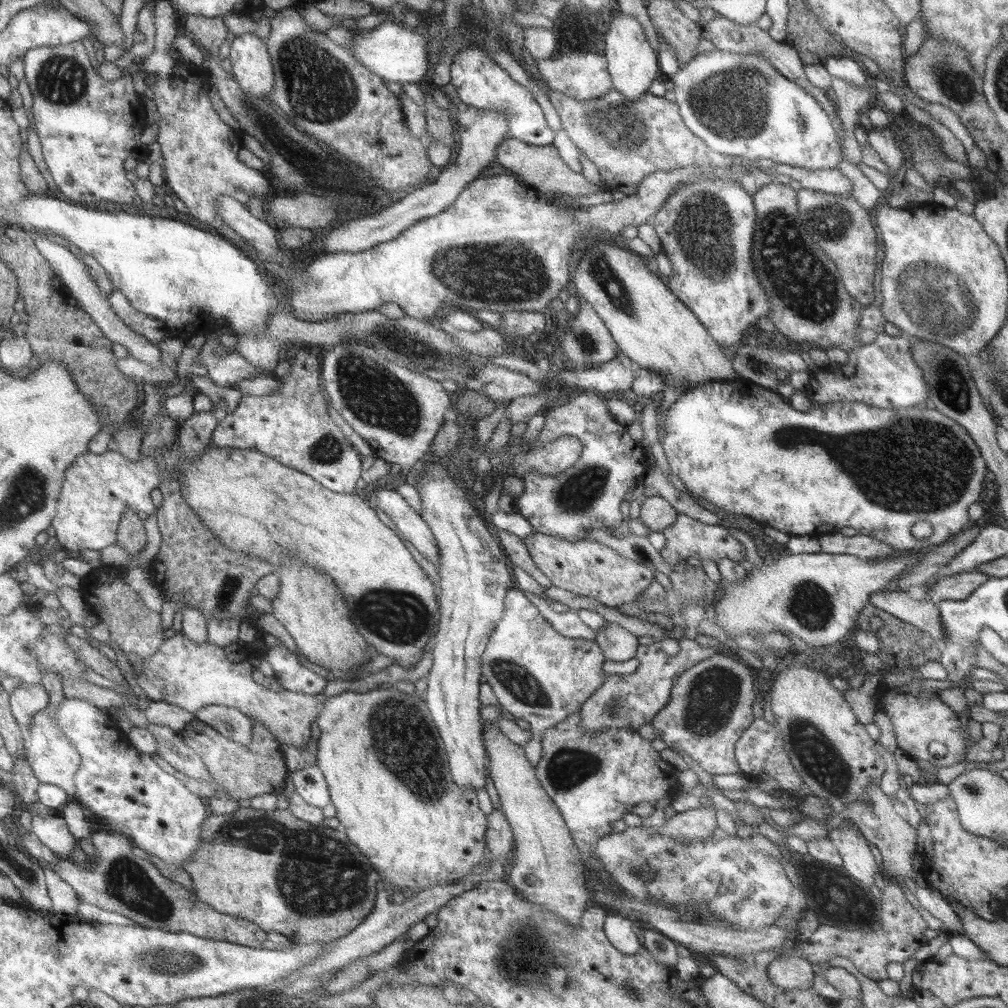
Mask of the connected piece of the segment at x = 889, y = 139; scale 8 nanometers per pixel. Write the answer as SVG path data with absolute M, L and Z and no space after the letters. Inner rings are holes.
M873 127L866 132L866 136L866 142L879 155L881 161L886 164L889 169L888 173L894 174L897 170L902 169L906 156L902 154L903 149L898 148L898 142L896 142L896 138L894 138L889 127Z

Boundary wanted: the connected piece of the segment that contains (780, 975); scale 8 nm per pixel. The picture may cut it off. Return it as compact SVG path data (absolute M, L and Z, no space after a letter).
M788 955L774 959L767 966L767 973L772 982L786 991L805 989L814 986L817 967L800 955Z

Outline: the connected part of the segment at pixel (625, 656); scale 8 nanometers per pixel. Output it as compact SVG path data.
M606 622L602 631L596 632L596 641L601 646L606 658L614 662L626 662L637 655L640 646L638 637L623 626Z

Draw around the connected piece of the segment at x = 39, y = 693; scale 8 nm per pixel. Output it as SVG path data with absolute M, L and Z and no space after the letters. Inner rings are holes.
M21 684L10 693L10 706L13 717L20 727L28 726L36 713L48 707L50 697L41 684Z

